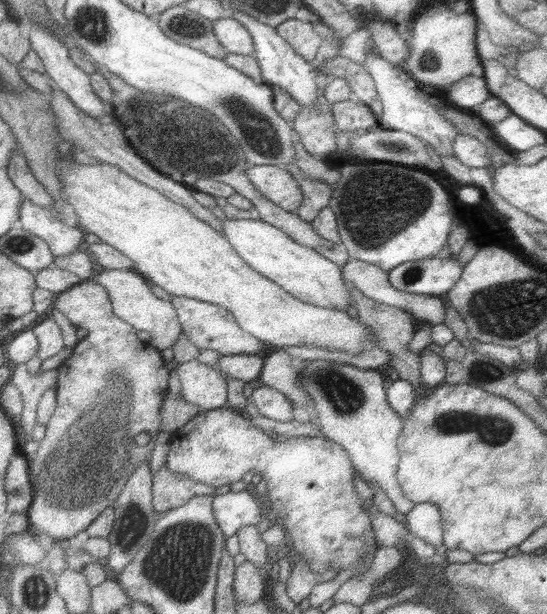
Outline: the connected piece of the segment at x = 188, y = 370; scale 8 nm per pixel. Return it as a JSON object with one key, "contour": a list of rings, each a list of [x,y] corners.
{"contour":[[[197,360],[175,368],[181,382],[181,396],[201,410],[217,410],[227,406],[227,378],[215,368]]]}

